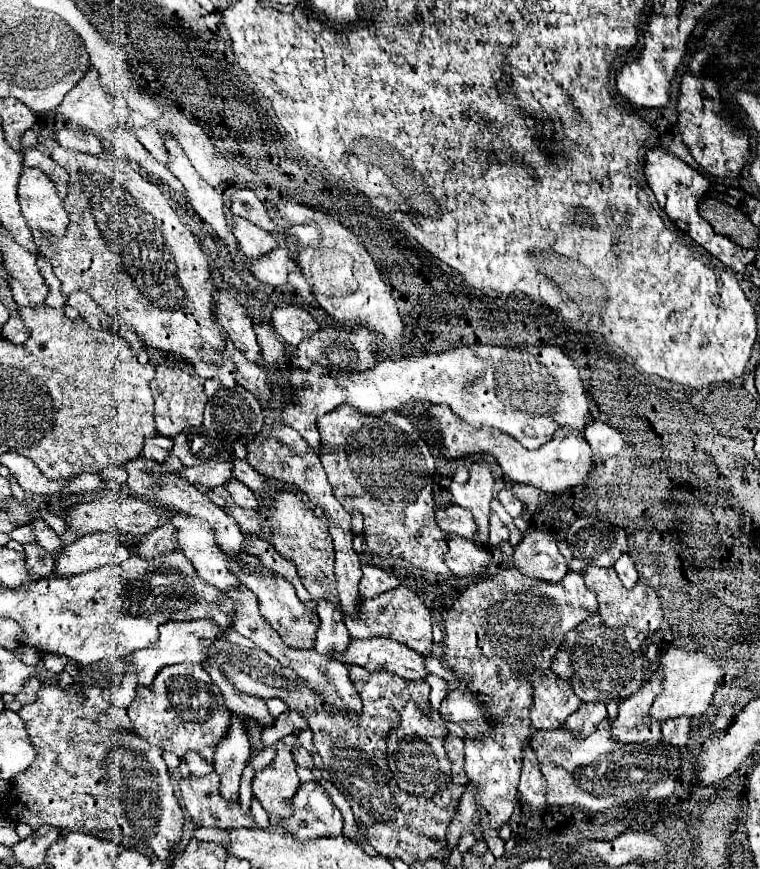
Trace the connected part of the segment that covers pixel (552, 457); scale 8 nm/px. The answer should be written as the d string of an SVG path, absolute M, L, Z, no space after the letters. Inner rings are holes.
M429 406L427 410L423 410L423 414L433 416L437 420L437 430L441 432L441 438L445 442L445 446L441 450L445 458L455 460L455 458L461 458L467 454L487 452L487 454L495 456L495 460L503 468L503 474L509 480L521 482L521 484L531 484L535 488L541 488L543 492L561 492L567 488L585 486L589 472L595 464L591 448L585 442L583 434L569 430L569 428L559 428L543 448L527 450L513 436L509 436L501 430L475 428L475 426L467 424L463 418L457 418L453 414L453 410L449 410L449 406Z

